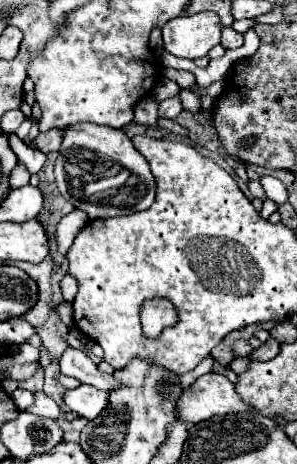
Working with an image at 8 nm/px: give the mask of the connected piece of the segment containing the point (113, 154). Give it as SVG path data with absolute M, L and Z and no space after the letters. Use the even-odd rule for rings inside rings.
M89 122L67 126L59 152L65 156L65 168L55 168L59 192L89 218L95 220L133 214L137 210L147 210L155 202L155 180L149 164L145 156L135 150L125 130ZM109 178L117 178L117 182L101 182Z

